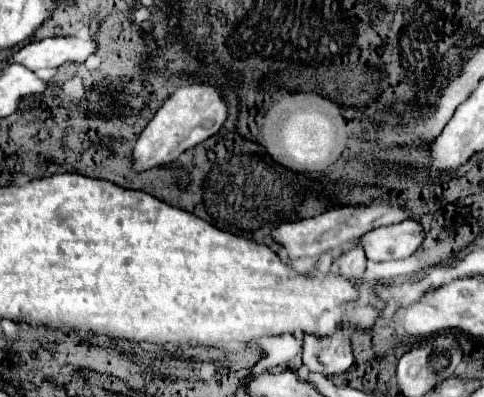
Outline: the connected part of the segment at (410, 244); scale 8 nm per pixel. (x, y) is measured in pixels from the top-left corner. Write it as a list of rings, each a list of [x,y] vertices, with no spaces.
[[[407,219],[395,225],[377,227],[361,237],[369,261],[391,261],[413,255],[425,239],[423,225],[415,219]]]

